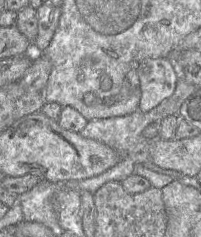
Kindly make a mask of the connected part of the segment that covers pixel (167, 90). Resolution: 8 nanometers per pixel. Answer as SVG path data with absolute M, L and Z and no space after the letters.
M149 58L136 65L140 78L139 111L149 112L175 91L179 67L169 58Z

